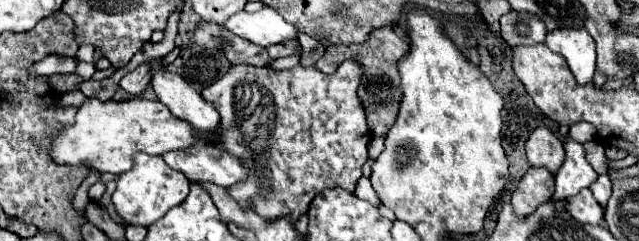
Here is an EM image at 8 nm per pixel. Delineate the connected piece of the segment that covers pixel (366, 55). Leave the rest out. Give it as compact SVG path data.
M380 29L380 31L374 31L368 37L368 41L362 45L348 45L348 47L332 45L332 47L328 47L326 53L318 59L318 63L314 67L320 69L322 73L334 73L342 61L356 59L356 63L362 65L362 73L364 73L364 81L360 83L358 97L364 107L368 127L370 127L372 135L384 137L398 117L398 109L400 109L400 101L402 101L398 61L408 53L408 49L410 49L410 45L404 43L404 39L394 29Z

